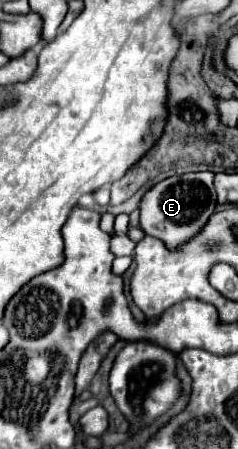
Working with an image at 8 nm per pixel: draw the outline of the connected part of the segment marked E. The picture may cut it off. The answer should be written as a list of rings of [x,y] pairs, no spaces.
[[[192,172],[192,174],[182,174],[182,176],[170,176],[158,184],[154,184],[140,202],[140,226],[164,244],[168,248],[176,248],[190,236],[198,234],[202,230],[202,224],[212,216],[216,210],[216,200],[214,200],[214,186],[212,186],[212,172]]]

